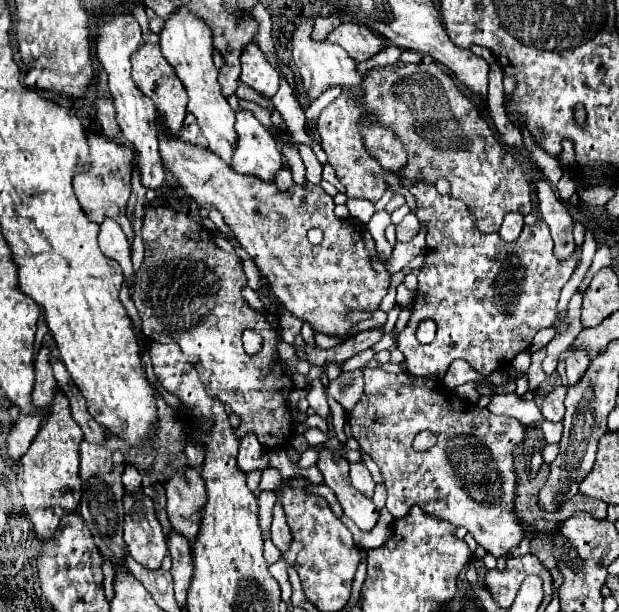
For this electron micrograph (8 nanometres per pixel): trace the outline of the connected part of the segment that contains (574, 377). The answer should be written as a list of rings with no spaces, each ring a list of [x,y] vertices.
[[[573,350],[573,354],[569,354],[569,358],[565,358],[565,374],[567,374],[569,386],[579,382],[579,378],[583,376],[587,366],[589,366],[589,356],[585,354],[585,350]]]

